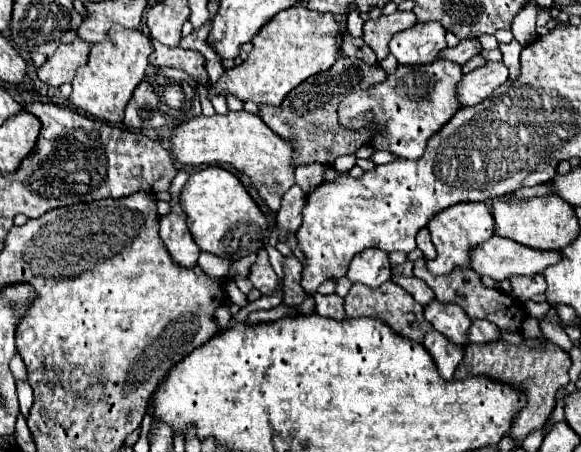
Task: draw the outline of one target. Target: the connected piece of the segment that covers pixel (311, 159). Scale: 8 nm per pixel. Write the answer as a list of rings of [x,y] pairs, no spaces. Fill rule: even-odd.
[[[338,58],[330,70],[318,72],[310,76],[306,82],[302,82],[300,86],[296,86],[278,108],[260,106],[260,118],[266,122],[266,126],[274,134],[290,142],[290,146],[294,148],[294,166],[314,164],[314,162],[332,166],[338,156],[354,154],[370,138],[370,130],[352,132],[338,124],[336,110],[338,110],[342,96],[350,94],[354,86],[362,86],[362,90],[368,90],[374,84],[382,82],[384,78],[386,78],[386,72],[380,66],[370,66],[362,62],[362,68],[360,68],[358,58]]]

